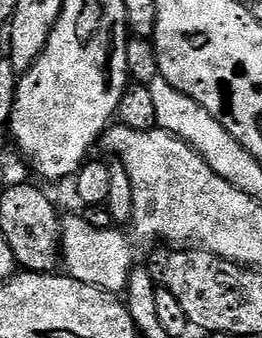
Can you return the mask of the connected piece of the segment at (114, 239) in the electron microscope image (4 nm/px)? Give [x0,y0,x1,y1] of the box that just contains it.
[61,216,135,292]

